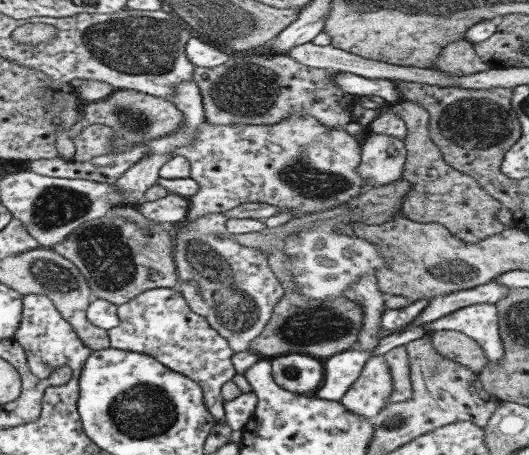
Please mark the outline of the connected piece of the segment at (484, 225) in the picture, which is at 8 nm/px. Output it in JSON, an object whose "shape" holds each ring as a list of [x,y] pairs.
{"shape":[[[402,101],[391,108],[365,109],[358,118],[358,123],[367,128],[371,121],[382,114],[382,110],[397,113],[404,120],[407,129],[404,139],[407,156],[401,179],[408,181],[412,187],[411,193],[408,192],[403,197],[403,214],[418,223],[442,224],[452,236],[468,244],[476,244],[502,233],[506,226],[497,218],[497,213],[503,208],[501,201],[494,199],[475,177],[454,169],[443,158],[429,135],[429,113],[418,103]]]}

